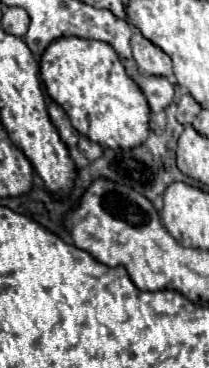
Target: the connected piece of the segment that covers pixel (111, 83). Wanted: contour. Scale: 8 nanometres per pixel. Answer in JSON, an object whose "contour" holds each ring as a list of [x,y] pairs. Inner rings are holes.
{"contour":[[[60,37],[40,57],[40,77],[46,93],[66,111],[74,129],[110,149],[132,149],[146,141],[150,107],[138,85],[126,75],[122,61],[104,41]]]}

